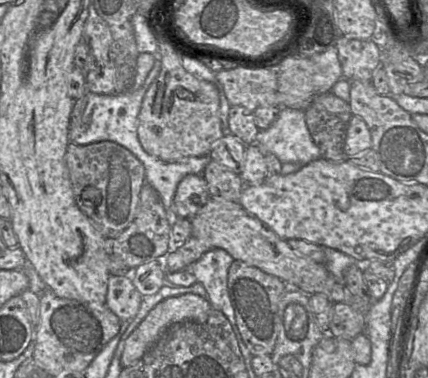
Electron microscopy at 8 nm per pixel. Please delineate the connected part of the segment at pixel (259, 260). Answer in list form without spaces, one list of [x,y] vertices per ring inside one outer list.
[[[210,198],[198,213],[189,219],[192,232],[177,252],[187,266],[213,248],[226,250],[235,260],[243,261],[263,272],[276,276],[287,285],[299,285],[311,279],[327,279],[330,275],[325,264],[317,263],[295,252],[287,240],[279,238],[258,218],[248,213],[238,202]]]

